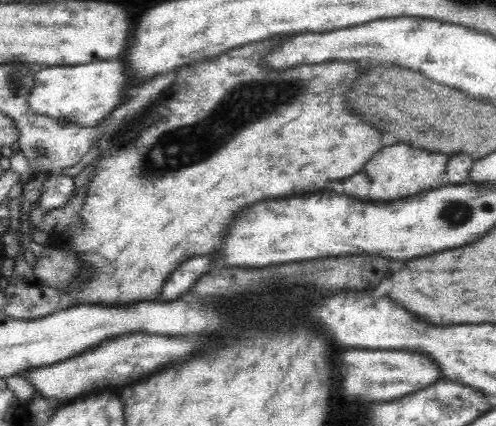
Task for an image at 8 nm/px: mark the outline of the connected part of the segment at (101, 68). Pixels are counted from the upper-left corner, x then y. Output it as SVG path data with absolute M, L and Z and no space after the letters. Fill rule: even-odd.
M123 60L96 61L80 66L51 66L34 76L34 87L28 101L35 113L60 119L63 123L100 128L106 116L121 105L126 87L132 85Z

